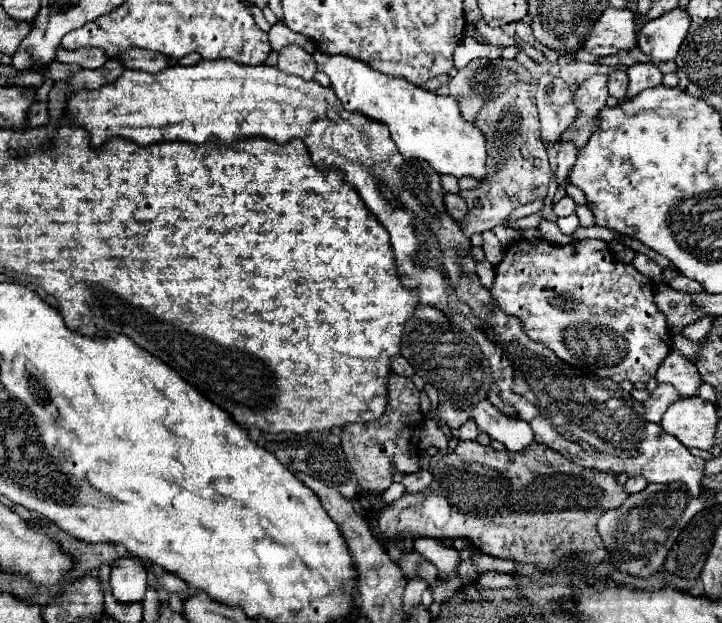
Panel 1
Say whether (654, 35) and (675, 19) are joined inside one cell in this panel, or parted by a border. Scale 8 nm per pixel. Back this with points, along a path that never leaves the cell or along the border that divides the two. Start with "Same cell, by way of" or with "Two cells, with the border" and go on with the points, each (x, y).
Same cell, by way of (667, 30)

